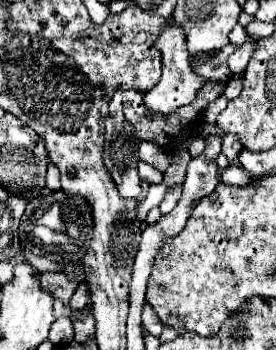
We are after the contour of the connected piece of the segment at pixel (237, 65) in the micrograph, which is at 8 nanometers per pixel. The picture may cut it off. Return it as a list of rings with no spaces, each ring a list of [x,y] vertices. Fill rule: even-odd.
[[[247,41],[247,43],[243,43],[239,49],[235,49],[231,53],[229,71],[233,71],[233,77],[239,77],[245,71],[245,67],[249,63],[249,57],[253,53],[253,47],[255,47],[255,41]]]

